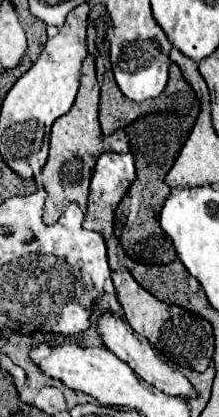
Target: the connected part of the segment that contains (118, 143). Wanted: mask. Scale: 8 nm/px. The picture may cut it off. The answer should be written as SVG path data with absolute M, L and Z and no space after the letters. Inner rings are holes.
M88 56L82 64L80 90L78 90L74 106L70 108L68 114L60 116L52 124L50 154L48 154L46 166L42 168L42 184L44 184L44 190L48 194L46 202L48 202L50 214L54 214L54 216L58 216L70 202L76 202L82 210L86 210L88 186L90 186L92 170L94 170L100 154L112 152L112 150L114 152L128 152L128 140L126 140L126 134L122 130L118 136L104 140L98 119L99 98L100 87L96 82L94 58Z

